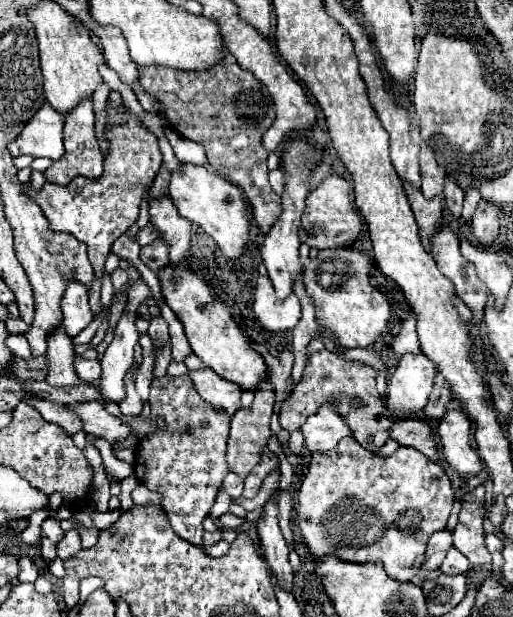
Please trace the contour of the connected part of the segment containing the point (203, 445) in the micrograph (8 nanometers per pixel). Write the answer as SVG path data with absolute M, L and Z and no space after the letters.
M189 375L181 377L161 377L151 383L151 415L159 415L165 419L165 429L145 437L137 445L137 461L135 475L149 489L161 493L165 497L165 511L181 511L169 515L173 531L193 543L203 545L203 519L209 515L209 509L217 497L217 491L229 473L229 465L225 459L227 453L227 435L229 421L223 413L213 413L205 401L197 395L193 381Z

